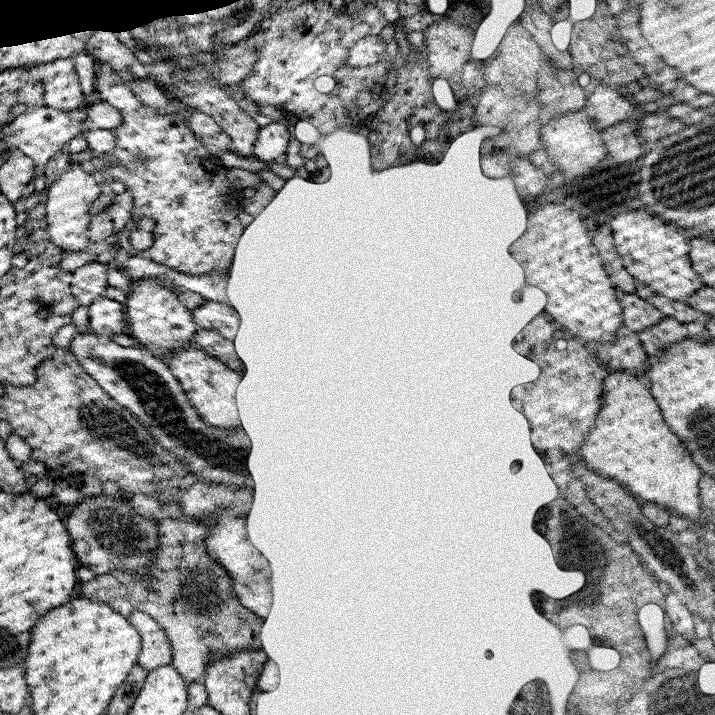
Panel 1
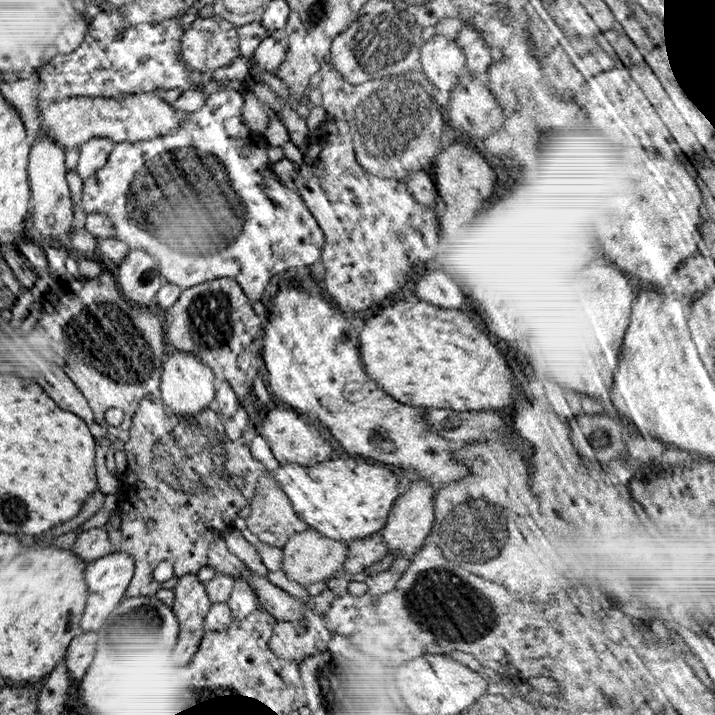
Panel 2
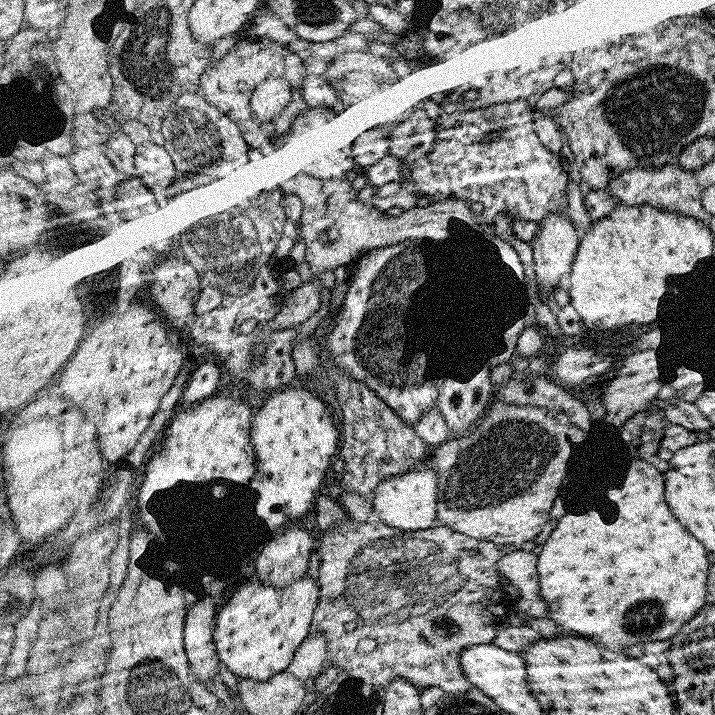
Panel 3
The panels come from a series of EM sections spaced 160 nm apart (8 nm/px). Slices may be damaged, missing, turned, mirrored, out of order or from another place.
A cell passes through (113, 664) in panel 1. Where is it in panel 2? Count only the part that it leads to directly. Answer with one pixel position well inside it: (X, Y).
(21, 622)

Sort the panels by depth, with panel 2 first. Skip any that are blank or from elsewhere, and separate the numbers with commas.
2, 3, 1

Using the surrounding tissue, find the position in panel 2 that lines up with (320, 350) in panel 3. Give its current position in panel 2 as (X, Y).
(283, 219)

